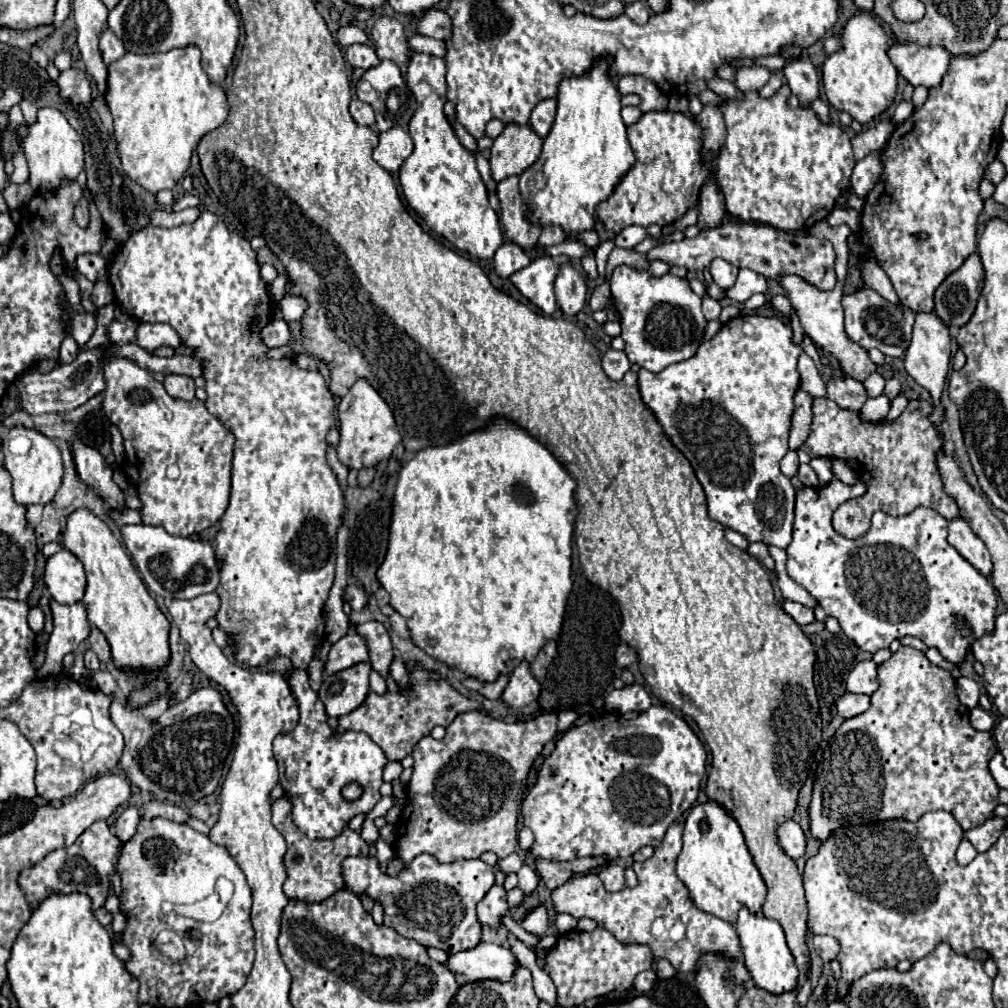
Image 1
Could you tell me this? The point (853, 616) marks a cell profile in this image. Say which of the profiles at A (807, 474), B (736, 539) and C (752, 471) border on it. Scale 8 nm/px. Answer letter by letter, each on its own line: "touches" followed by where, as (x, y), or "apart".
A: touches (812, 488)
B: apart
C: touches (793, 520)

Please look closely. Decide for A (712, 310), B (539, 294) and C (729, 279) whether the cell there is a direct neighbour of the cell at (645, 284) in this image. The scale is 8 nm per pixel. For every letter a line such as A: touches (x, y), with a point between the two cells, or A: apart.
A: touches (702, 310)
B: apart
C: apart

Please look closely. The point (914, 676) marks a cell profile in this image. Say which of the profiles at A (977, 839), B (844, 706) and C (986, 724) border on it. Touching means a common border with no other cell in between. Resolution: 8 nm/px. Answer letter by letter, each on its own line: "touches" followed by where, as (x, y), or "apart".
A: touches (979, 825)
B: touches (863, 711)
C: touches (975, 728)

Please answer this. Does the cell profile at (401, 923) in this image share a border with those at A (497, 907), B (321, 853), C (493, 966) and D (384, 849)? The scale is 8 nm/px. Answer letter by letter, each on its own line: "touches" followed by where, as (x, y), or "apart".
A: touches (478, 904)
B: touches (343, 861)
C: touches (465, 950)
D: touches (379, 864)

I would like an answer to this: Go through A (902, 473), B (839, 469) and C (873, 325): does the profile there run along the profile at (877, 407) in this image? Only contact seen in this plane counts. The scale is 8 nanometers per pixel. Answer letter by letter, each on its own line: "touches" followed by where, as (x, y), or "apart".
A: touches (864, 422)
B: apart
C: apart

